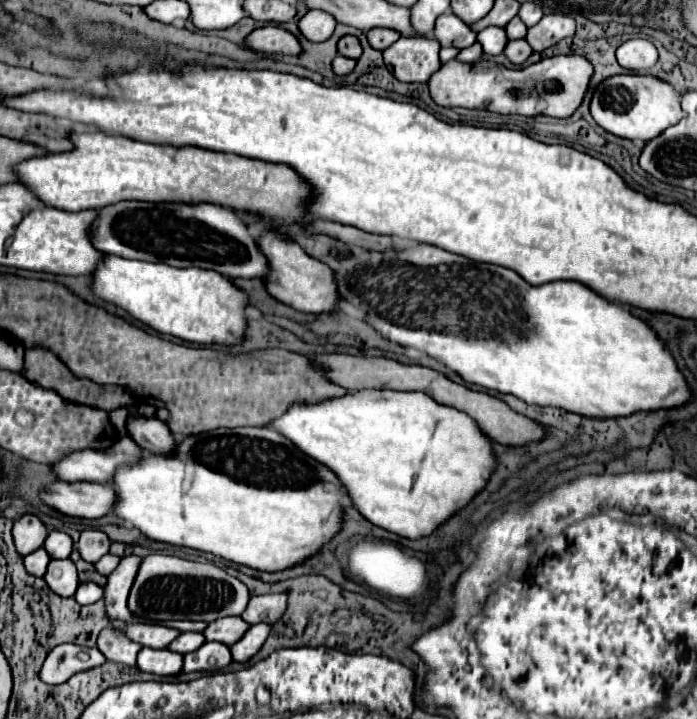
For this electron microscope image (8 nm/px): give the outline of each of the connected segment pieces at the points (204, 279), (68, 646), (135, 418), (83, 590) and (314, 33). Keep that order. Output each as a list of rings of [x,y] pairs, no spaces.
[[[103,255],[97,269],[89,277],[91,291],[97,299],[109,301],[151,329],[183,341],[201,345],[235,345],[241,341],[247,325],[247,295],[217,271],[205,271],[199,267],[175,269],[165,263]]]
[[[63,643],[51,649],[47,655],[43,667],[41,667],[41,681],[47,685],[59,685],[65,683],[71,675],[79,671],[87,671],[91,667],[103,665],[107,659],[99,649],[89,649],[89,647],[79,647],[73,643]]]
[[[131,413],[127,417],[127,433],[143,451],[149,453],[171,453],[175,447],[175,439],[169,433],[169,427],[157,417]]]
[[[81,583],[75,593],[75,601],[79,601],[79,605],[93,605],[101,597],[103,597],[103,587],[95,583]]]
[[[307,11],[299,21],[299,29],[309,41],[327,41],[335,31],[335,23],[335,17],[325,11]]]

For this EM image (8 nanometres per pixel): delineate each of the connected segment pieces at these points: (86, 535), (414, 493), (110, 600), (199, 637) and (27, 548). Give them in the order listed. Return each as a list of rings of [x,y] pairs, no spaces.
[[[85,529],[81,533],[77,549],[79,549],[81,557],[87,563],[95,563],[105,553],[109,553],[109,545],[111,545],[111,541],[109,541],[109,537],[103,531],[99,531],[99,529]]]
[[[361,389],[315,405],[295,403],[267,427],[283,433],[293,445],[299,445],[307,457],[315,457],[315,461],[327,465],[347,489],[351,507],[367,521],[409,539],[427,537],[437,525],[467,505],[467,501],[485,487],[491,469],[495,467],[491,443],[479,431],[477,423],[463,411],[435,403],[425,393]]]
[[[137,555],[123,557],[121,563],[117,565],[117,569],[107,577],[105,597],[103,597],[107,617],[121,619],[125,623],[145,622],[137,615],[131,615],[131,611],[127,609],[127,595],[129,595],[129,589],[133,585],[133,579],[137,575],[139,563],[141,563],[141,557],[137,557]]]
[[[181,633],[175,641],[171,641],[171,645],[167,647],[169,651],[175,651],[175,653],[191,653],[191,651],[197,651],[201,645],[205,643],[205,637],[203,633]]]
[[[23,515],[13,525],[15,547],[17,547],[19,555],[23,555],[23,557],[33,553],[35,549],[39,549],[43,545],[45,537],[47,537],[47,529],[35,515]]]

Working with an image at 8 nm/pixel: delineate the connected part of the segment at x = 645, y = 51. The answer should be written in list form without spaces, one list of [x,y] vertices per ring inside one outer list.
[[[629,39],[617,49],[617,61],[621,67],[631,71],[643,71],[657,63],[659,55],[651,41],[647,39]]]

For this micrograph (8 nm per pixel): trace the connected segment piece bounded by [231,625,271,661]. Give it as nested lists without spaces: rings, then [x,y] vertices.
[[[253,625],[253,627],[249,627],[247,633],[235,645],[231,645],[233,659],[235,661],[251,659],[261,649],[261,645],[265,643],[269,631],[271,631],[269,625]]]

